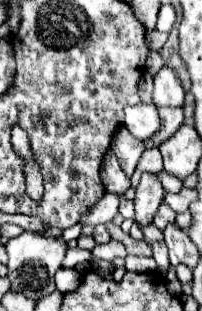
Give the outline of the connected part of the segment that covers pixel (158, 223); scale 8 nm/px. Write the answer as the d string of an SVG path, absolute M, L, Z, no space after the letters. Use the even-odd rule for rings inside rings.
M162 202L160 210L158 210L156 218L154 218L154 226L160 228L160 230L164 230L168 224L176 224L176 212L168 204Z

